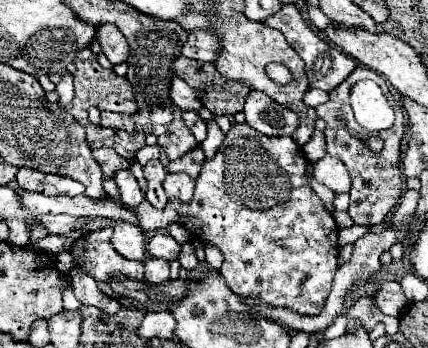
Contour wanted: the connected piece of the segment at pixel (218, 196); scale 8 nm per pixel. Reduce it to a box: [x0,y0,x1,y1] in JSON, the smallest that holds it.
[132,123,338,315]

